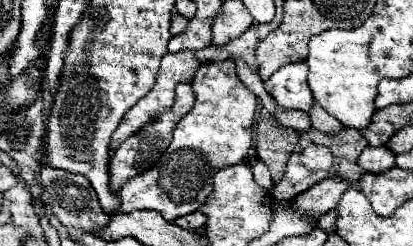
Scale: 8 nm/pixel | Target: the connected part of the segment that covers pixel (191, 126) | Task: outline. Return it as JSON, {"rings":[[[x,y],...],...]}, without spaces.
{"rings":[[[231,59],[221,63],[201,65],[193,83],[195,105],[181,117],[173,131],[173,141],[163,153],[163,159],[145,171],[129,179],[121,187],[121,211],[131,213],[135,209],[155,209],[167,221],[175,221],[187,213],[195,213],[211,193],[213,175],[229,165],[241,163],[251,147],[251,125],[257,109],[257,97],[239,81],[235,63]]]}

